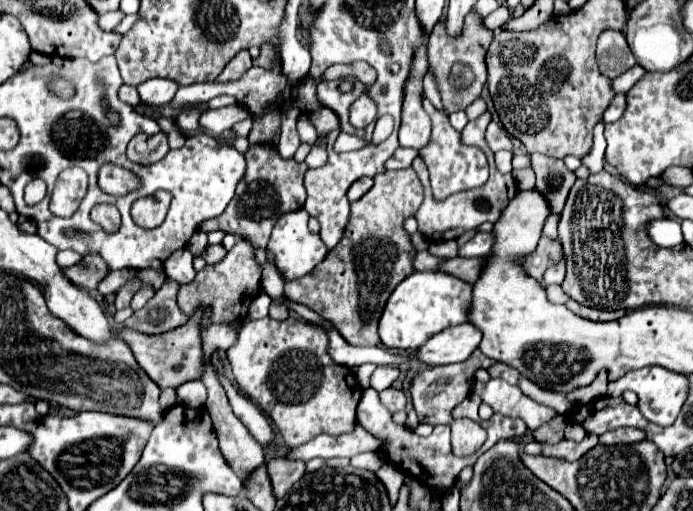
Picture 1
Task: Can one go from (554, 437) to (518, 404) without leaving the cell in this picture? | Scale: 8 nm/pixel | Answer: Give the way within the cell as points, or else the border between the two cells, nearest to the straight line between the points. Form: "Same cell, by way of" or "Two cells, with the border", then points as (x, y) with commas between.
Two cells, with the border (533, 431), (535, 429), (538, 429), (539, 427), (542, 427), (544, 424), (547, 424), (549, 421), (552, 421), (558, 414)

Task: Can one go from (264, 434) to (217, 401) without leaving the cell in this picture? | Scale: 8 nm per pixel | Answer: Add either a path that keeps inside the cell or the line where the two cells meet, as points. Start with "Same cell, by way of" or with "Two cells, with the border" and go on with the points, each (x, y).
Two cells, with the border (220, 382), (227, 394), (233, 413), (247, 427), (248, 434), (251, 434), (252, 438), (255, 438), (256, 442), (259, 442), (260, 446), (263, 447)

